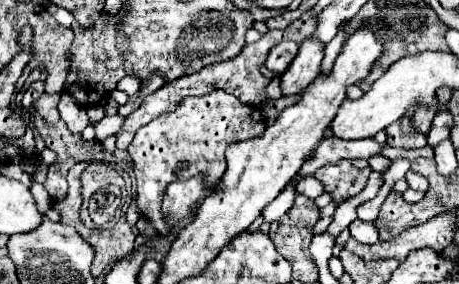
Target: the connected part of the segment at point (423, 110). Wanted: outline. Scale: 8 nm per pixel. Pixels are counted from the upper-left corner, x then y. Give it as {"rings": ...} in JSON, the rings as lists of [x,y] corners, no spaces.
{"rings":[[[420,107],[420,109],[416,111],[416,115],[414,115],[416,129],[418,129],[420,133],[428,133],[428,129],[430,129],[430,125],[432,125],[432,119],[434,119],[434,115],[436,115],[438,111],[440,111],[438,107]]]}

